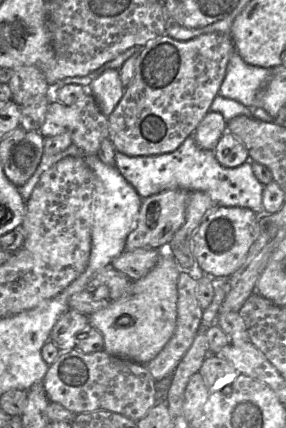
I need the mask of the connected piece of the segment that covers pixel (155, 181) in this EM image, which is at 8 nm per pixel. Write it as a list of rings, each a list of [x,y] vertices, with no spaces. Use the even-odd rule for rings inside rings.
[[[194,136],[171,155],[130,157],[116,152],[116,168],[143,200],[166,190],[200,191],[208,194],[219,207],[243,208],[262,220],[267,218],[266,188],[256,177],[255,165],[248,162],[238,171],[227,171],[217,161],[215,152],[202,150]]]

